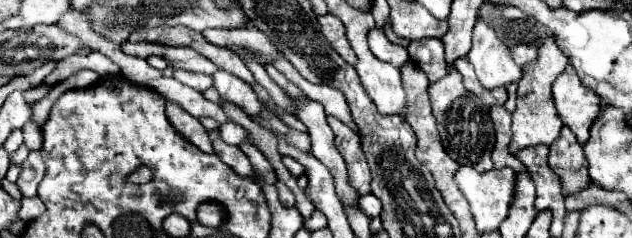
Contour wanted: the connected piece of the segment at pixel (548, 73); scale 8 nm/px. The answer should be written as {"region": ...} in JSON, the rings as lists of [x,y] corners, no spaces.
{"region":[[[539,52],[539,58],[523,68],[523,78],[519,80],[519,88],[517,88],[517,108],[513,112],[513,126],[511,126],[513,130],[513,138],[509,144],[511,154],[517,154],[519,150],[537,146],[537,144],[551,146],[551,142],[559,138],[559,130],[563,124],[553,104],[551,84],[565,70],[567,62],[569,62],[567,58],[541,58],[541,52]]]}

